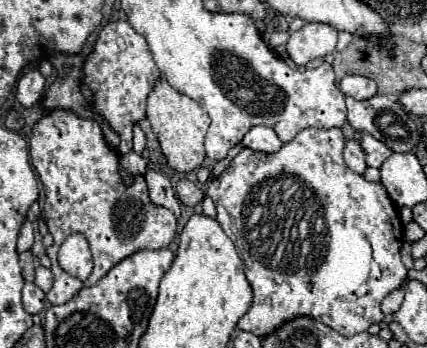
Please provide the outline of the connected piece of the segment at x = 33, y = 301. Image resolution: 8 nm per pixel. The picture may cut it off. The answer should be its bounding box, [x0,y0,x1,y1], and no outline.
[22,283,46,313]

